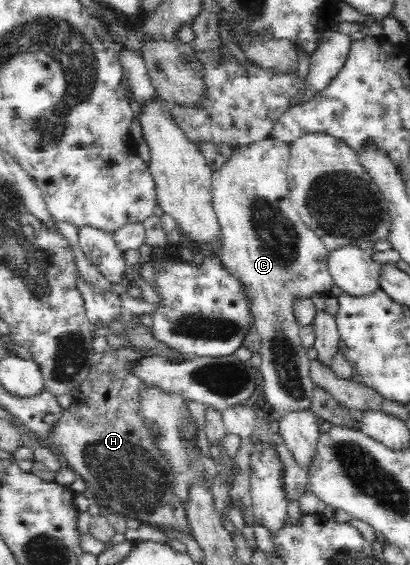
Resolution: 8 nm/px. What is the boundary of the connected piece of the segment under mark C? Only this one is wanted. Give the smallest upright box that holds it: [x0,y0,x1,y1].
[212,136,333,419]

